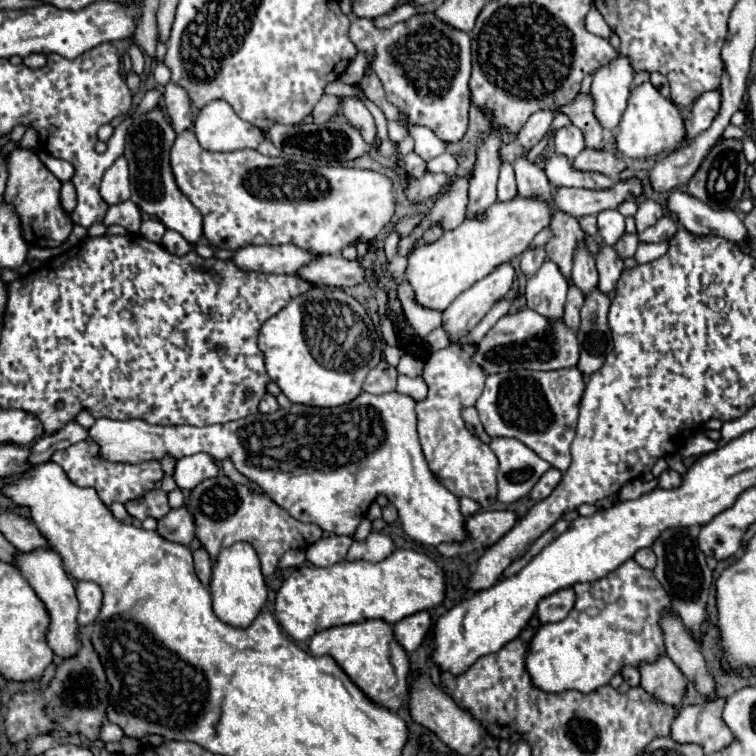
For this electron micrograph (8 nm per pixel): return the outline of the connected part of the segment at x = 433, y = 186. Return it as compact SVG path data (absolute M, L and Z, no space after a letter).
M426 170L422 178L410 176L410 182L408 182L404 192L412 204L422 204L426 200L432 200L440 192L440 188L446 184L448 184L446 174L432 174Z

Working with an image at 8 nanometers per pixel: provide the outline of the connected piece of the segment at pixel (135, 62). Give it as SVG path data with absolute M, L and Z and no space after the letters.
M132 44L132 48L128 50L128 54L132 58L132 72L140 76L142 70L144 70L144 54L142 54L142 50L136 44Z

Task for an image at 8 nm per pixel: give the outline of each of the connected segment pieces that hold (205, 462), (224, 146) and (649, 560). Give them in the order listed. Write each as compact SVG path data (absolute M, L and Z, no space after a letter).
M194 454L194 456L180 458L176 462L172 478L180 490L190 490L190 488L196 488L202 480L214 478L218 472L220 468L216 466L216 462L210 456Z
M224 100L206 104L194 120L194 130L200 146L210 152L258 148L260 140L264 140L264 132L238 118L234 108L230 108Z
M642 548L642 550L638 550L638 552L634 554L634 560L636 560L642 568L646 568L646 570L654 570L657 558L654 552L652 552L652 548Z

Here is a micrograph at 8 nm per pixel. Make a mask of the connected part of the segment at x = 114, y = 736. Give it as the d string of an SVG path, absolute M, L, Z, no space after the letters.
M110 722L102 724L98 734L100 734L102 742L118 742L118 740L122 740L122 730L116 724L110 724Z

